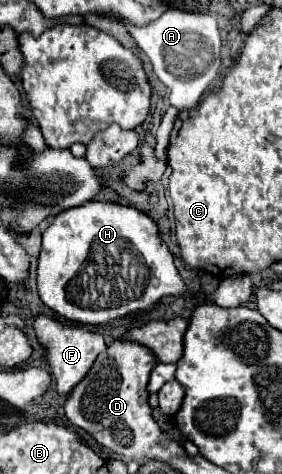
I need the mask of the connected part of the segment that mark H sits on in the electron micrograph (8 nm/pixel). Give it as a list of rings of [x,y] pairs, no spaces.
[[[91,200],[59,212],[43,232],[43,248],[37,264],[37,288],[41,300],[61,318],[79,324],[105,324],[131,312],[153,308],[163,296],[183,296],[189,286],[175,268],[173,254],[159,238],[157,224],[133,206]]]

